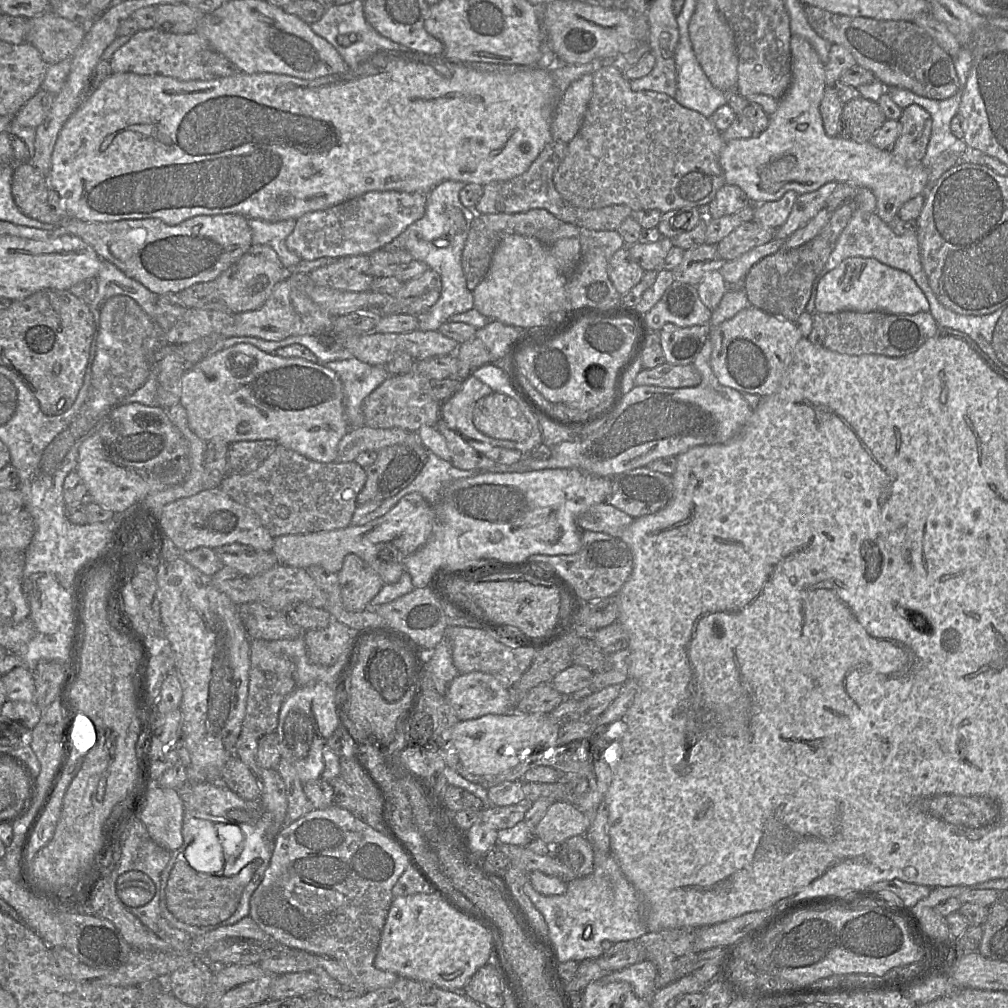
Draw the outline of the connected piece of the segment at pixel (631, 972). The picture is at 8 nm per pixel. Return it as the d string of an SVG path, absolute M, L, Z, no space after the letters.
M649 960L629 965L621 970L613 971L597 980L605 983L626 982L640 999L651 1000L658 991L655 985L656 966Z

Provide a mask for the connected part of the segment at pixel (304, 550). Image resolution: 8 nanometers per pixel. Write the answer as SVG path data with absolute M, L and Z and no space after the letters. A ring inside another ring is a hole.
M414 492L402 497L386 514L365 525L279 536L274 538L271 551L279 565L303 569L320 566L330 573L338 573L345 556L353 553L378 573L383 584L394 584L404 572L404 559L422 547L430 537L433 521L432 506L419 493Z

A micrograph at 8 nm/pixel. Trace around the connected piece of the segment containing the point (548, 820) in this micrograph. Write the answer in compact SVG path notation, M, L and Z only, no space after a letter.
M555 801L534 829L535 837L548 845L558 846L567 839L585 835L589 818L568 801Z

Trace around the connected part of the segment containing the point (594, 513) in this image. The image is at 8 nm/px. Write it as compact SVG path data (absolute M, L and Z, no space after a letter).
M603 502L592 506L580 515L577 525L581 531L602 532L620 538L622 532L633 520L634 518L630 515L607 502Z

